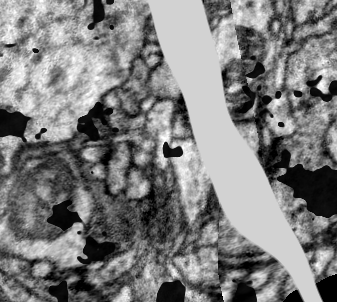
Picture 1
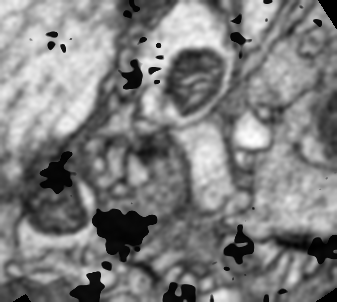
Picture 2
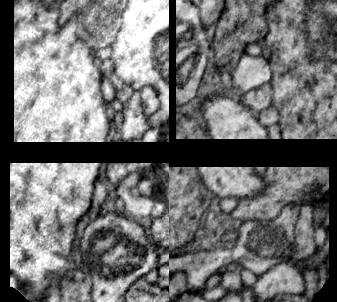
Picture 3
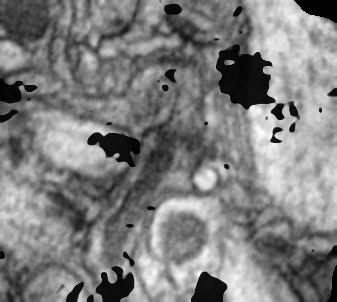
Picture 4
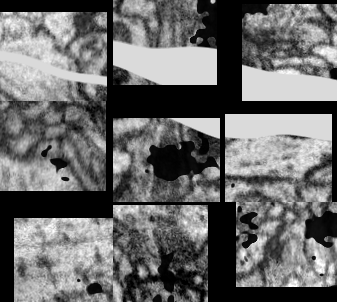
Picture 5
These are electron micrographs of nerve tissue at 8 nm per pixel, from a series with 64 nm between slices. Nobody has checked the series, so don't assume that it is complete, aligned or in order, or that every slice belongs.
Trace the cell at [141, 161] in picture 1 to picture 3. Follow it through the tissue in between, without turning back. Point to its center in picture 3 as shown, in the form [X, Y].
[135, 124]

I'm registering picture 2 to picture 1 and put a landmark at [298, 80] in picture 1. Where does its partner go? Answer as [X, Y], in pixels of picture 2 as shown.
[261, 91]

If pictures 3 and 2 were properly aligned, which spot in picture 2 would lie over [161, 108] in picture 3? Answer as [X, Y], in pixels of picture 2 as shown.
[152, 117]

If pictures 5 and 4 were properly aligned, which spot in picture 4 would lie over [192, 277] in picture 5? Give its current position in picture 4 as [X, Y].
[174, 33]

